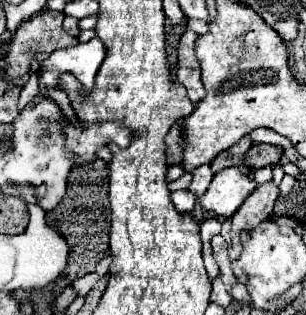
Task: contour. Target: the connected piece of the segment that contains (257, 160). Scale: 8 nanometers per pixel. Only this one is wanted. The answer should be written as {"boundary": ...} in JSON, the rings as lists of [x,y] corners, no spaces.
{"boundary":[[[253,145],[245,155],[245,165],[249,169],[259,167],[275,167],[281,161],[283,149],[275,145]]]}

